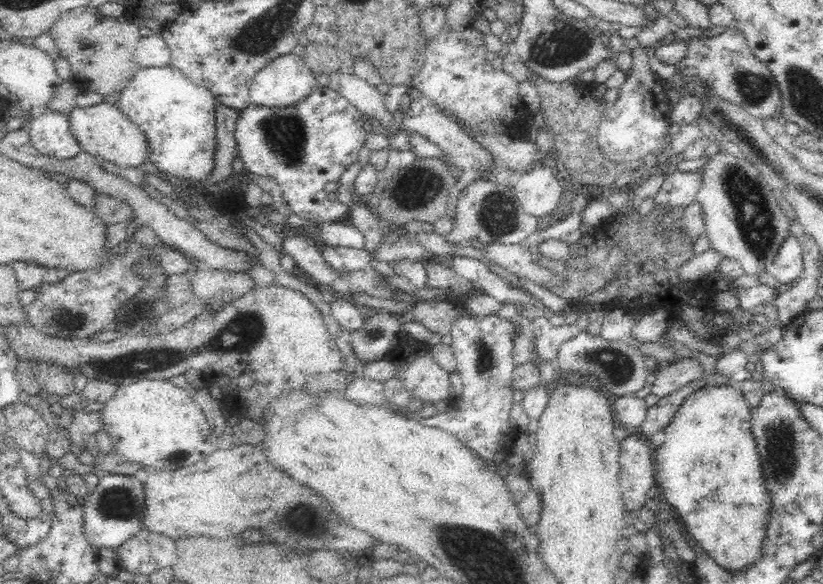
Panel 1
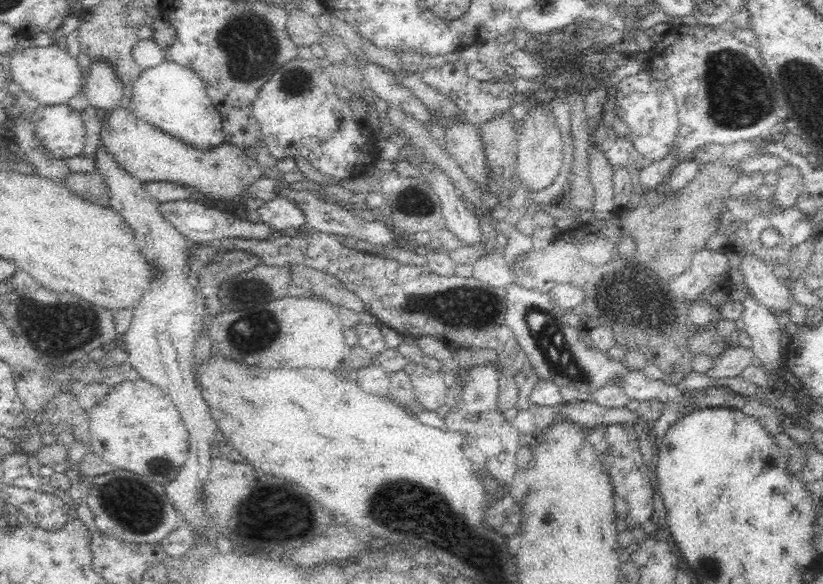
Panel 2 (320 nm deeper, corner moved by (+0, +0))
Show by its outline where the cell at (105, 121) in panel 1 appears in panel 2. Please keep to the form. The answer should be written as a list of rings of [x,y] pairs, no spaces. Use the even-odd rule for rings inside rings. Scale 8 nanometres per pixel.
[[[118,106],[103,118],[100,144],[133,178],[145,182],[173,182],[195,188],[214,200],[246,200],[245,210],[258,209],[266,198],[261,189],[272,181],[272,174],[262,169],[254,156],[242,147],[222,143],[198,149],[174,138],[154,125],[134,116],[130,108]]]

